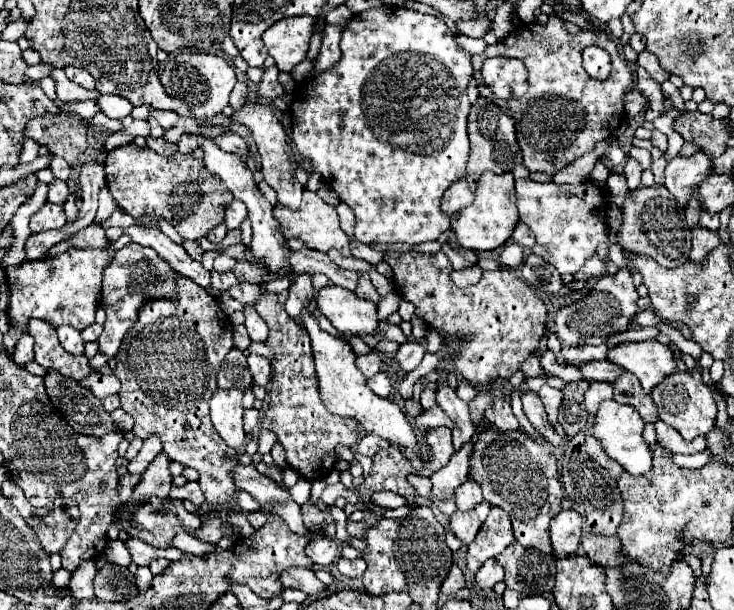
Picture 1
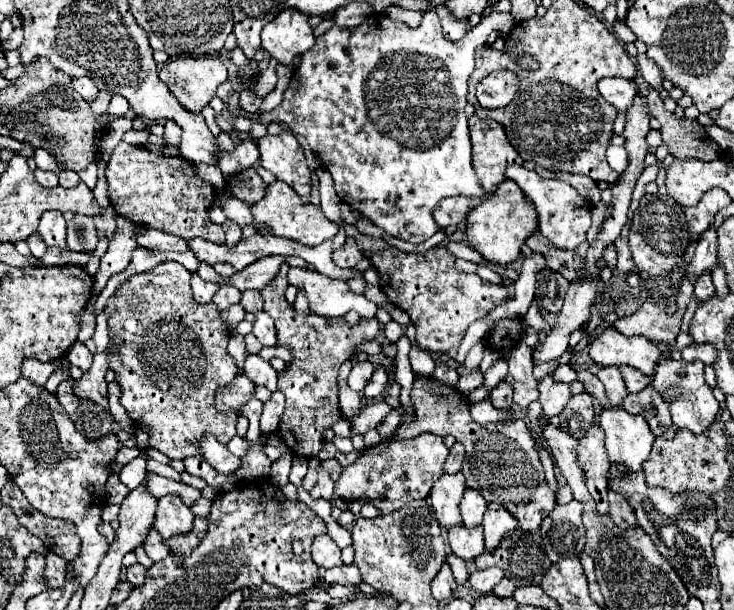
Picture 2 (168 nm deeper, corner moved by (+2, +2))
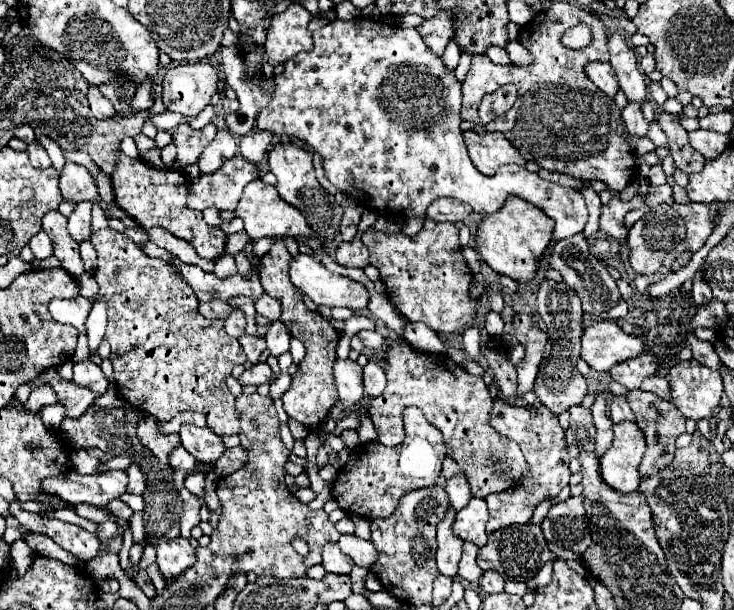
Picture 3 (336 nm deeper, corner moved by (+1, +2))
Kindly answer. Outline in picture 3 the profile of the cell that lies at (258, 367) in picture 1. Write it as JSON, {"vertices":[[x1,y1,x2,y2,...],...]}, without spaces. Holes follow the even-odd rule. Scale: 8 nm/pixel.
{"vertices":[[262,362,262,364,254,364,252,368,244,370,244,374,242,374,238,380,240,380,240,384,244,384,244,386,246,386,246,384,260,386,260,384,268,382,268,380,270,380,270,376,272,376,270,366,268,366,266,362]]}

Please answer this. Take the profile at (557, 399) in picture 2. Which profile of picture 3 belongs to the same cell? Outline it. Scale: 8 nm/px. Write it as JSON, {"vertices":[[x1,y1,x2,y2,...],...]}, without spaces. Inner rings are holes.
{"vertices":[[554,280,542,282,536,304,538,304,538,314,546,322,546,334,550,340,542,354,542,364,538,370,534,392,552,414,560,414,580,404,588,392,584,376,576,370,576,362,580,358,580,336,582,336,582,314,584,312,582,312,580,298,576,296,576,292,572,292,568,284,554,282]]}

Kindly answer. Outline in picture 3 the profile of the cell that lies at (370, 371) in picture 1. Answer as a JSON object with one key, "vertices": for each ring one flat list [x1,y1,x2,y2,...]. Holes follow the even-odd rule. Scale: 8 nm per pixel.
{"vertices":[[340,360,334,362,334,384,338,390,338,408,332,408,332,418,338,420,346,410,352,410,362,398,362,380,360,380,360,364,352,360]]}

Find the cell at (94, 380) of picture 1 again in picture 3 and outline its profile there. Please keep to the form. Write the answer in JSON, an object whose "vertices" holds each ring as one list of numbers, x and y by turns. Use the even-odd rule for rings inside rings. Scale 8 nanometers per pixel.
{"vertices":[[38,388,36,392,32,392,24,408,26,408,28,412,38,412,44,404,54,404,54,396,52,396,50,388]]}

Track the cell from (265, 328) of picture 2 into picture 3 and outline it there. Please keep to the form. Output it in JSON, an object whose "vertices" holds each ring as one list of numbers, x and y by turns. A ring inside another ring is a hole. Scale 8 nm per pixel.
{"vertices":[[274,322,266,334,266,344,268,352,272,356,280,356,290,350,290,332,282,322]]}

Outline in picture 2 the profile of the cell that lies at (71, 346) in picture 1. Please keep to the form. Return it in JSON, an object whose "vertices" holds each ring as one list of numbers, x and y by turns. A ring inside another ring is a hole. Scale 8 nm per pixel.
{"vertices":[[75,342,71,344,71,348,67,350,67,360,73,364,73,366,79,366,83,372,87,372,87,366,91,366,91,350,83,344,83,342]]}

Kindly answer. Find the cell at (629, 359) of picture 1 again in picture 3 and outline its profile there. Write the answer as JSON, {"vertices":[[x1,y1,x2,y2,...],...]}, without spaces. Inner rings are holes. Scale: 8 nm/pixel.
{"vertices":[[612,320,592,322,582,334,582,360,598,372,606,372,614,364,634,358,642,350,640,338,624,334]]}

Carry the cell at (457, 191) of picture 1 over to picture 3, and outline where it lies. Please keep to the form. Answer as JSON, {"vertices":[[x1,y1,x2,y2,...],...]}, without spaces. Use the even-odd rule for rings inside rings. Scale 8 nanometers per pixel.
{"vertices":[[436,198,430,206,428,206,428,218,436,220,436,222,462,222,472,214,472,208,468,208,468,204,456,200,456,198]]}

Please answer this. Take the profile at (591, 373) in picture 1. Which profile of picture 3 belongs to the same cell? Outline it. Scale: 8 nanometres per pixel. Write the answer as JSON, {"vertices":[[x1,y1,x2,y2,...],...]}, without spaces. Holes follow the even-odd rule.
{"vertices":[[654,376,654,378,644,380,640,388,642,388,642,390,648,390,648,392,658,394,658,396,660,396,660,398,664,398,664,400,670,400,670,386,668,386,668,382,666,382,664,378,660,378,660,376]]}

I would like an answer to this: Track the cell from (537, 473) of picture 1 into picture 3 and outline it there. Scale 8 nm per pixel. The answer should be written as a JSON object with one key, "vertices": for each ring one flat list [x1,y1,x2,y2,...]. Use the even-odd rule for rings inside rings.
{"vertices":[[394,340,386,348,386,390,368,404,370,418,376,426,378,440,386,446,398,444,398,434,404,432,402,412,406,406,418,406,428,422,436,426,446,444,446,454,464,468,472,494,486,498,492,492,516,488,528,472,520,446,496,432,490,426,492,398,480,376,472,376,446,354,430,354,414,350,404,340]]}

